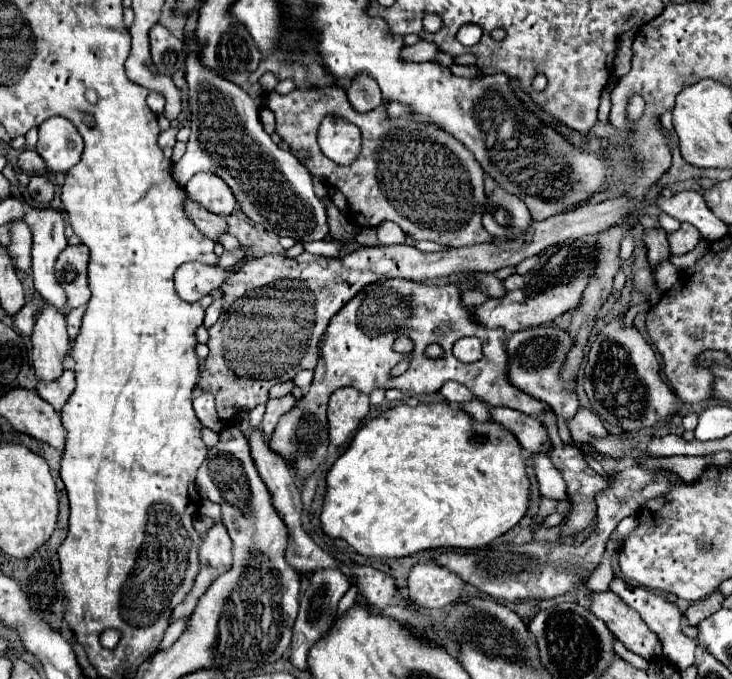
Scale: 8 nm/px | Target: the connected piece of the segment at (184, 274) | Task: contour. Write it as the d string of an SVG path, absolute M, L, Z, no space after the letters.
M183 264L175 272L175 290L187 302L197 302L215 288L221 288L231 270L203 264Z

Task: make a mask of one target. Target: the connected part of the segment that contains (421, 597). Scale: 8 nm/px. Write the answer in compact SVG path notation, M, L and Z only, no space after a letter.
M415 564L407 578L409 600L425 610L453 604L463 586L453 572L437 564Z

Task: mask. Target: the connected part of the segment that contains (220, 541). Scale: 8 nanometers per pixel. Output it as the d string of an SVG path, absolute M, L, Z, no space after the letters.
M202 500L199 504L198 513L213 518L215 524L205 534L205 538L201 542L201 548L199 548L201 570L197 574L195 586L185 596L185 600L171 612L169 622L175 622L179 618L189 616L195 610L197 600L211 586L211 582L231 568L231 538L227 534L227 528L221 522L221 508L219 508L219 504L209 502L209 500Z

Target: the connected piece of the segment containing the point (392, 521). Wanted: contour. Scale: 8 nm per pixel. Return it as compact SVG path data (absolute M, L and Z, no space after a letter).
M447 402L439 404L417 404L417 406L407 406L399 404L385 414L373 418L367 422L353 438L351 446L345 450L345 454L333 464L333 468L327 474L327 494L325 494L325 504L321 512L321 524L323 532L331 538L343 538L349 542L349 546L355 548L355 552L363 556L377 556L377 558L401 558L409 554L417 554L427 548L481 548L491 544L495 538L503 536L509 532L527 512L529 508L529 478L527 478L527 466L521 454L521 444L517 436L509 430L505 430L501 424L495 424L493 420L487 424L477 422L463 410L453 410Z

